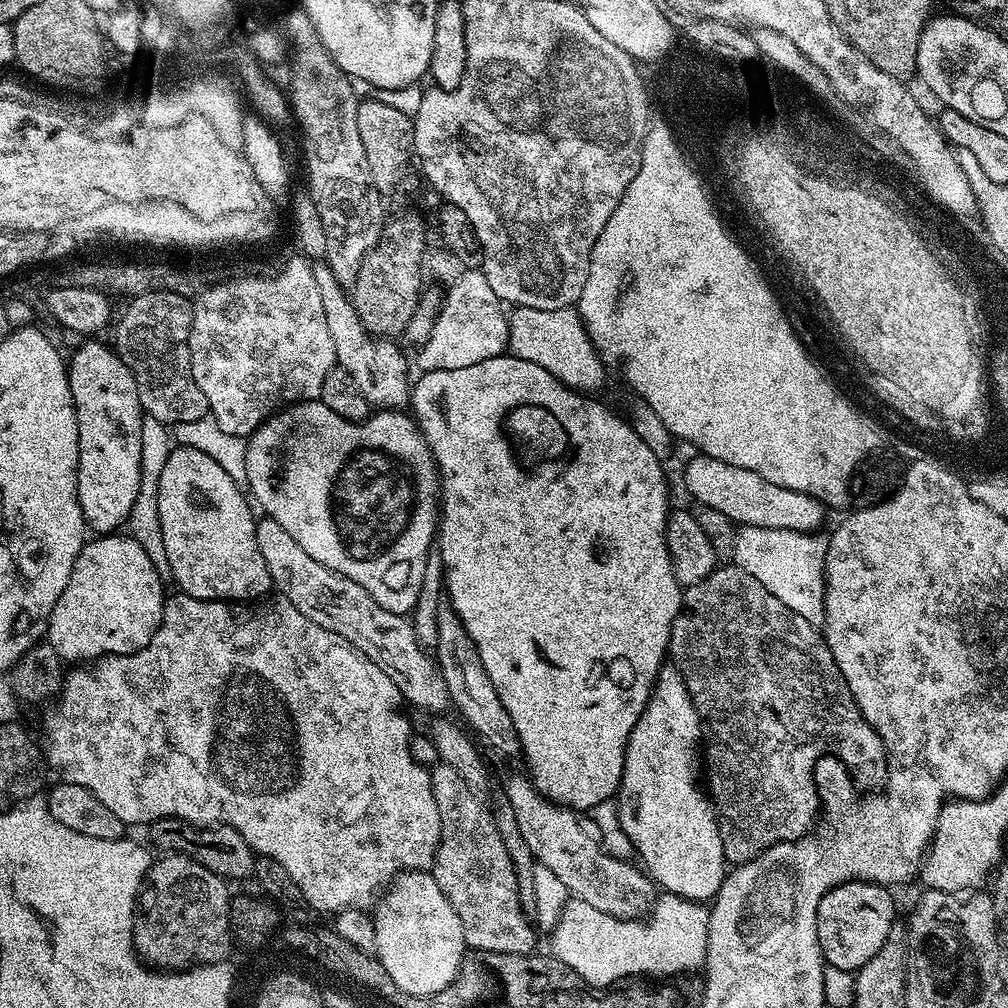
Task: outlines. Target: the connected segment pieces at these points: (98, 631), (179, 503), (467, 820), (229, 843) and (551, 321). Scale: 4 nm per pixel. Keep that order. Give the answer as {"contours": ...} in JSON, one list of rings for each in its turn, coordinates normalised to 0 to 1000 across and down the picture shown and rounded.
{"contours":[[[[99,530],[91,535],[77,550],[73,565],[69,565],[69,577],[65,577],[62,593],[54,597],[54,605],[48,614],[46,638],[54,641],[64,657],[94,657],[105,651],[133,649],[153,633],[163,608],[164,576],[159,574],[153,558],[149,558],[149,550],[141,546],[137,537],[127,530]]],[[[172,443],[161,465],[161,474],[157,474],[157,518],[161,518],[161,538],[165,542],[165,558],[169,558],[171,575],[182,590],[197,595],[254,597],[271,586],[268,565],[264,565],[260,546],[256,546],[255,513],[250,512],[249,503],[243,485],[234,480],[216,458],[200,450],[200,446]]],[[[437,756],[434,762],[428,763],[429,767],[429,783],[431,784],[431,796],[435,796],[435,812],[437,813],[437,834],[433,840],[433,850],[429,852],[429,860],[427,862],[429,870],[435,875],[435,879],[438,883],[438,887],[442,887],[442,891],[446,895],[446,899],[450,899],[450,903],[454,907],[454,915],[458,915],[458,927],[460,928],[460,936],[465,941],[473,940],[476,946],[481,944],[510,944],[513,946],[524,946],[529,943],[528,940],[532,937],[533,922],[526,916],[526,911],[519,905],[518,895],[515,894],[514,874],[511,870],[510,859],[507,858],[506,848],[502,845],[501,836],[494,827],[489,813],[489,807],[479,798],[477,791],[462,778],[461,773],[454,764],[450,764],[450,760]]],[[[164,812],[152,813],[146,818],[145,825],[151,832],[152,842],[160,841],[158,844],[163,847],[187,849],[192,855],[204,859],[204,863],[212,863],[212,867],[227,875],[242,873],[245,869],[247,872],[253,866],[255,848],[244,835],[244,831],[240,831],[240,827],[236,827],[236,823],[231,821],[195,819],[186,817],[184,813]]],[[[570,305],[558,308],[512,306],[504,321],[503,348],[507,352],[522,359],[530,359],[530,363],[538,363],[538,367],[546,367],[546,371],[550,371],[550,375],[557,377],[563,385],[587,391],[590,385],[598,383],[601,363],[591,349],[589,339]]]]}

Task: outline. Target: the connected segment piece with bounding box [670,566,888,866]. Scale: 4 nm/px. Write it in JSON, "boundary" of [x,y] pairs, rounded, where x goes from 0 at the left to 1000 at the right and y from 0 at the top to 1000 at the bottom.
{"boundary":[[[712,562],[696,577],[678,584],[675,608],[667,622],[665,651],[681,677],[681,685],[688,696],[688,704],[696,719],[696,766],[700,771],[700,785],[709,801],[710,811],[714,813],[716,843],[719,854],[723,858],[744,855],[753,845],[760,844],[764,839],[800,828],[811,816],[812,791],[810,777],[806,771],[806,763],[810,761],[812,753],[810,738],[817,738],[818,747],[836,756],[842,768],[845,769],[846,775],[854,783],[869,784],[880,775],[881,745],[877,734],[867,724],[867,720],[863,720],[863,716],[859,716],[859,712],[854,710],[853,701],[845,690],[843,681],[837,676],[827,657],[827,649],[823,649],[821,640],[817,638],[814,624],[809,619],[800,617],[796,609],[788,609],[788,605],[784,605],[780,597],[768,593],[768,589],[764,589],[764,585],[760,585],[760,581],[752,577],[752,573],[740,569],[740,565],[729,562]]]}

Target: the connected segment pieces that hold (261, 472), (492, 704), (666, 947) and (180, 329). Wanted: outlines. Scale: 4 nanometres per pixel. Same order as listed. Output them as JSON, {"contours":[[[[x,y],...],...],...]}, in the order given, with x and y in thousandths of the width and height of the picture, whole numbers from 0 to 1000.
{"contours":[[[[300,397],[267,413],[255,429],[245,434],[245,438],[244,484],[249,495],[262,503],[261,511],[272,514],[272,518],[276,518],[276,522],[280,522],[280,526],[284,526],[284,530],[288,530],[288,534],[292,534],[292,538],[296,538],[296,542],[300,542],[300,546],[304,546],[304,550],[312,554],[312,558],[319,558],[319,562],[347,573],[347,577],[355,577],[355,581],[359,581],[359,585],[363,585],[363,589],[367,589],[367,593],[371,593],[371,597],[375,597],[379,605],[405,611],[415,597],[415,589],[423,573],[423,554],[430,547],[437,514],[437,467],[433,464],[433,455],[429,452],[421,432],[414,425],[412,416],[397,407],[373,407],[364,416],[351,420],[331,411],[330,407],[325,406],[317,397]]],[[[446,601],[438,602],[435,609],[435,629],[431,640],[431,654],[437,661],[437,668],[442,677],[445,695],[460,709],[460,714],[476,730],[481,730],[488,737],[492,746],[500,750],[517,749],[516,733],[510,724],[510,716],[506,708],[502,708],[502,700],[498,700],[498,692],[494,692],[494,685],[486,677],[482,665],[478,661],[472,639],[460,624],[460,619]]],[[[659,887],[648,896],[647,903],[642,912],[634,913],[614,913],[605,907],[599,907],[597,903],[591,903],[589,899],[585,899],[585,895],[577,895],[576,893],[567,891],[564,892],[563,898],[558,903],[556,913],[551,921],[547,922],[546,929],[548,929],[548,940],[546,940],[547,947],[552,951],[557,952],[562,958],[565,958],[577,971],[583,976],[588,976],[591,980],[601,980],[612,974],[618,973],[620,970],[667,970],[670,964],[687,964],[689,960],[692,962],[698,960],[698,951],[700,950],[700,935],[702,934],[702,907],[703,902],[699,900],[695,894],[682,893],[676,889],[669,889],[666,887]]],[[[149,290],[134,293],[126,299],[123,311],[115,321],[115,341],[113,347],[125,359],[133,379],[137,383],[137,395],[142,412],[148,418],[156,417],[159,421],[174,423],[181,419],[196,419],[196,415],[207,412],[204,391],[196,387],[196,379],[190,374],[188,359],[188,327],[190,326],[191,299],[185,295],[164,290]]]]}

